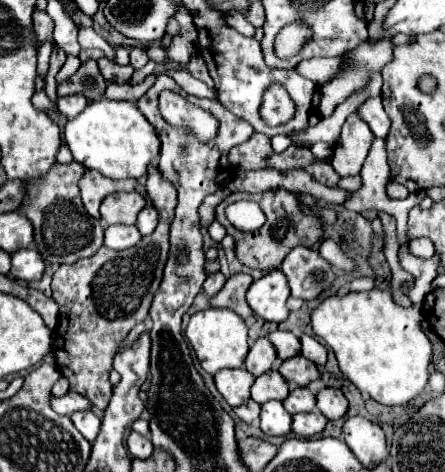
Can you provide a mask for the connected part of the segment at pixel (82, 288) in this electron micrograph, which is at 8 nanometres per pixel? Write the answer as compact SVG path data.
M156 162L148 168L146 190L160 214L160 222L152 234L122 252L102 246L100 252L90 258L70 266L60 266L52 278L52 294L60 306L60 318L52 332L56 368L70 382L70 390L88 396L88 400L100 410L106 410L112 396L108 372L112 370L118 346L126 340L130 330L148 316L168 256L168 228L174 216L176 188L156 172Z

